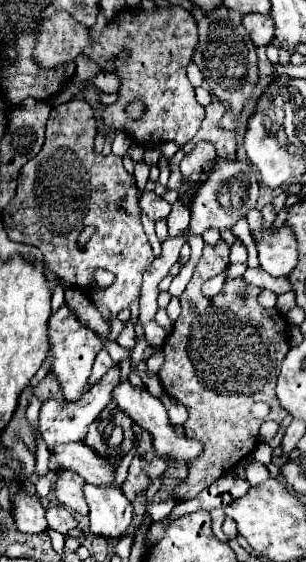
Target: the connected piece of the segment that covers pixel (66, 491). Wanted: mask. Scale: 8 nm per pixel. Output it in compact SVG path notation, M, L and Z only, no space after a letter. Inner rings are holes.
M64 471L56 481L56 497L64 507L74 509L80 515L88 515L88 503L84 499L84 479L74 471Z

